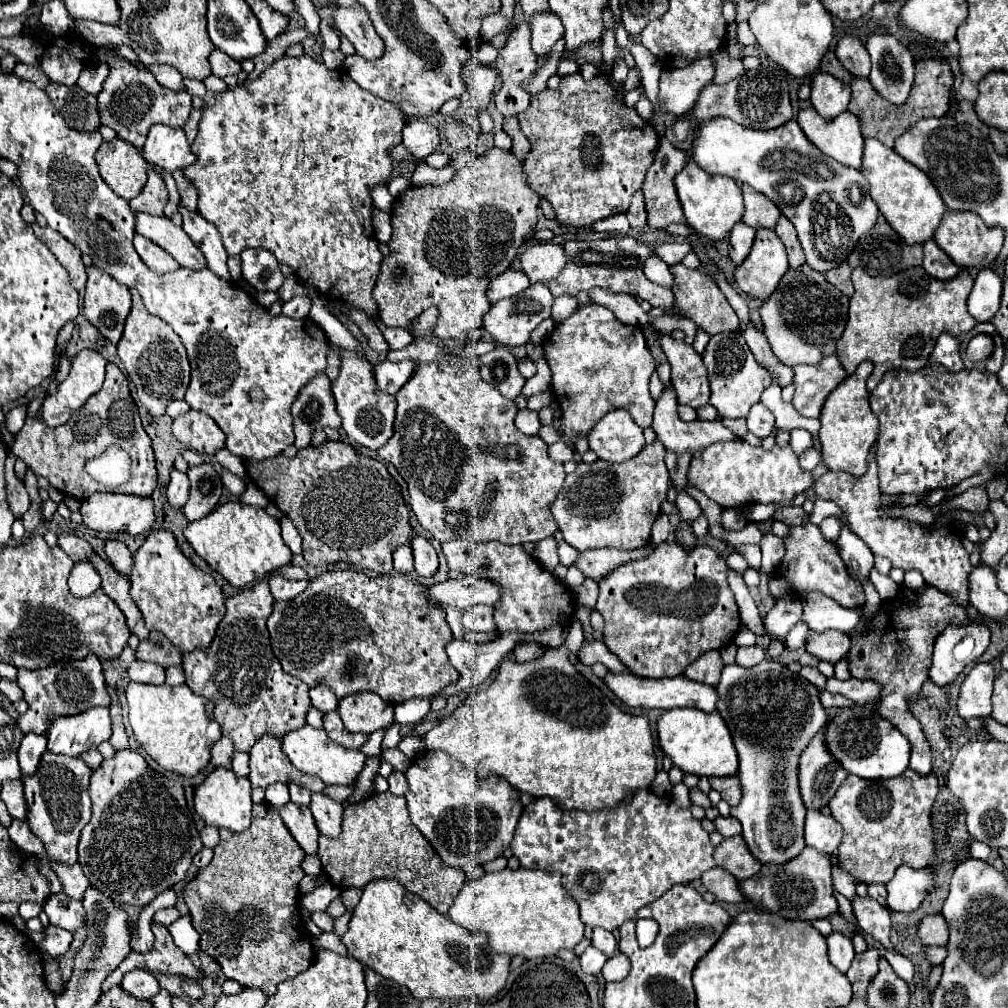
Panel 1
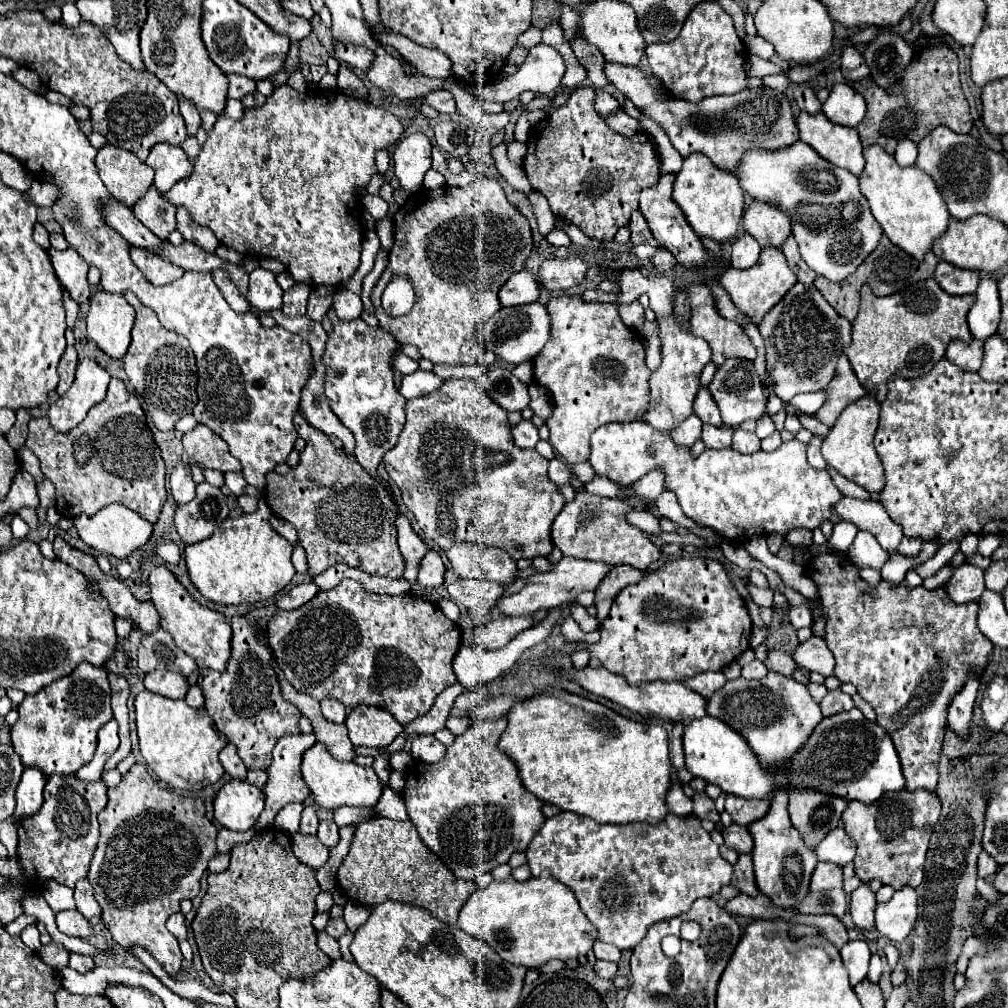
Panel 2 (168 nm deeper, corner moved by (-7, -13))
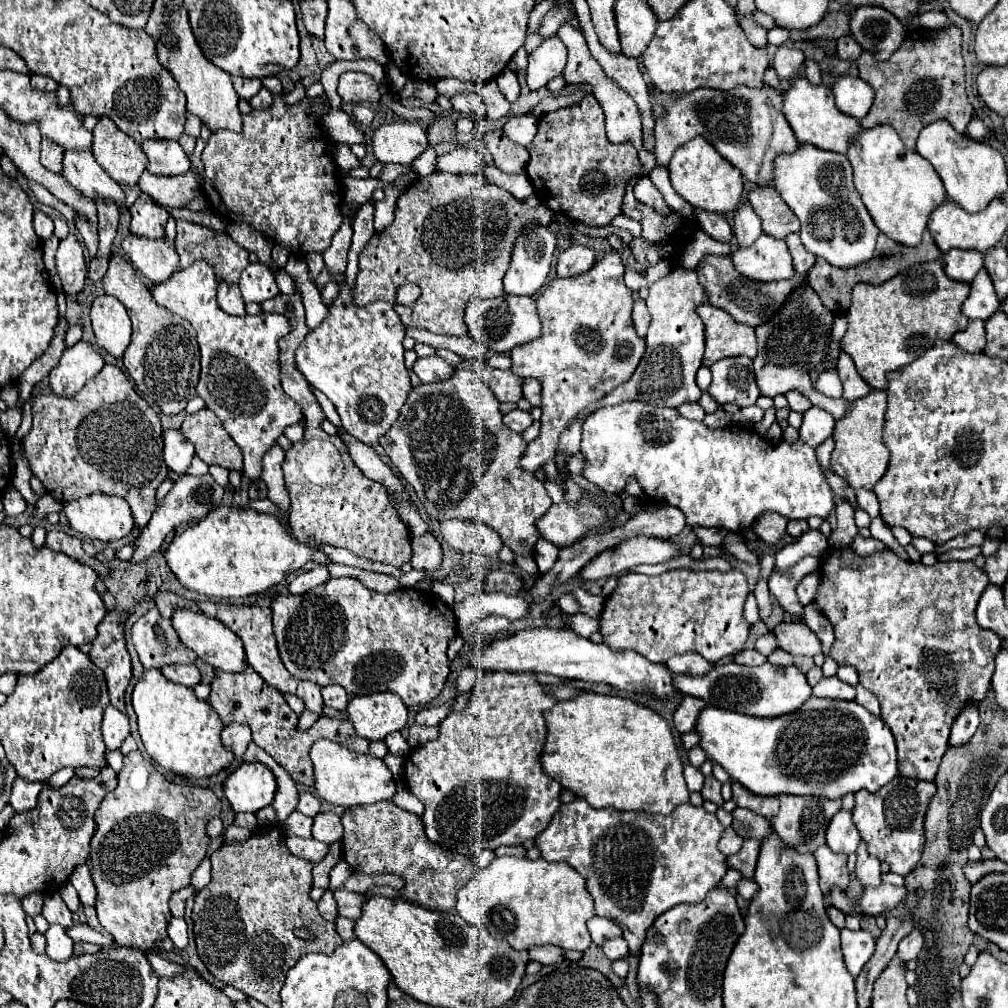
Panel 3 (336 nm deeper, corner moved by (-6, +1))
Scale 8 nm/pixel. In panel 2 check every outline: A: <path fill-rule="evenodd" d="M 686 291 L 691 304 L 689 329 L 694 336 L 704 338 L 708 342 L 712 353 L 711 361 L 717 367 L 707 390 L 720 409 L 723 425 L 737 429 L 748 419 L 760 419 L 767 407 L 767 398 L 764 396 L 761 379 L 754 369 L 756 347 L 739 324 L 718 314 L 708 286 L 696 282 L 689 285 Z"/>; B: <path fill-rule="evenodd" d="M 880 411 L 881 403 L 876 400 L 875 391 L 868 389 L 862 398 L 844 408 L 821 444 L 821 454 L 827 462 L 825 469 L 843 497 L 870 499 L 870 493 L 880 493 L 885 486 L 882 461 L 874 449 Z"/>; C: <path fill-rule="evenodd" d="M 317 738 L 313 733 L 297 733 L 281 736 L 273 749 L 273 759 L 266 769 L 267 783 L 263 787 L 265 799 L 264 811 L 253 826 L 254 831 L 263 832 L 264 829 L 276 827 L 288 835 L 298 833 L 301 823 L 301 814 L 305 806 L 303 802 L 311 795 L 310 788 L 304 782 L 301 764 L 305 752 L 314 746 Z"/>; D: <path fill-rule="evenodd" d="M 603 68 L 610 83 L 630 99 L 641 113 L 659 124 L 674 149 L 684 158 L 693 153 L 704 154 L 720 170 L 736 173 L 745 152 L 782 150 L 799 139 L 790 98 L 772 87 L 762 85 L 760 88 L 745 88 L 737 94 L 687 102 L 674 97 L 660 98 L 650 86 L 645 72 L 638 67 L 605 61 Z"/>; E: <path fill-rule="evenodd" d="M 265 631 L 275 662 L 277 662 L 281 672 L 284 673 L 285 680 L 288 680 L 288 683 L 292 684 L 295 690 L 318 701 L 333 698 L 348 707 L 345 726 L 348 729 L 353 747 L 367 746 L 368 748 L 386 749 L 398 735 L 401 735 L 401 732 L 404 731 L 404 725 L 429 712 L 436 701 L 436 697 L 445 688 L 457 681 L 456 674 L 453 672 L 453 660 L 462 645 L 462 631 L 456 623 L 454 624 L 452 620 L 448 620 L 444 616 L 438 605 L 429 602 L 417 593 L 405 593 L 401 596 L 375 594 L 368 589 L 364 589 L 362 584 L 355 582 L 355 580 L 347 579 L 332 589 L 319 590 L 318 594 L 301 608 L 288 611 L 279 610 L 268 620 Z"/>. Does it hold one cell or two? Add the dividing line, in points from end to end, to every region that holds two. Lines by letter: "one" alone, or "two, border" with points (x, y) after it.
A: two, border (753, 361), (750, 359), (728, 357), (717, 367)
B: two, border (827, 465), (831, 465), (840, 474), (863, 487), (869, 493)
C: two, border (302, 803), (296, 801), (286, 803), (274, 816), (272, 822), (275, 826)
D: one
E: two, border (349, 709), (361, 704), (383, 707), (403, 725)

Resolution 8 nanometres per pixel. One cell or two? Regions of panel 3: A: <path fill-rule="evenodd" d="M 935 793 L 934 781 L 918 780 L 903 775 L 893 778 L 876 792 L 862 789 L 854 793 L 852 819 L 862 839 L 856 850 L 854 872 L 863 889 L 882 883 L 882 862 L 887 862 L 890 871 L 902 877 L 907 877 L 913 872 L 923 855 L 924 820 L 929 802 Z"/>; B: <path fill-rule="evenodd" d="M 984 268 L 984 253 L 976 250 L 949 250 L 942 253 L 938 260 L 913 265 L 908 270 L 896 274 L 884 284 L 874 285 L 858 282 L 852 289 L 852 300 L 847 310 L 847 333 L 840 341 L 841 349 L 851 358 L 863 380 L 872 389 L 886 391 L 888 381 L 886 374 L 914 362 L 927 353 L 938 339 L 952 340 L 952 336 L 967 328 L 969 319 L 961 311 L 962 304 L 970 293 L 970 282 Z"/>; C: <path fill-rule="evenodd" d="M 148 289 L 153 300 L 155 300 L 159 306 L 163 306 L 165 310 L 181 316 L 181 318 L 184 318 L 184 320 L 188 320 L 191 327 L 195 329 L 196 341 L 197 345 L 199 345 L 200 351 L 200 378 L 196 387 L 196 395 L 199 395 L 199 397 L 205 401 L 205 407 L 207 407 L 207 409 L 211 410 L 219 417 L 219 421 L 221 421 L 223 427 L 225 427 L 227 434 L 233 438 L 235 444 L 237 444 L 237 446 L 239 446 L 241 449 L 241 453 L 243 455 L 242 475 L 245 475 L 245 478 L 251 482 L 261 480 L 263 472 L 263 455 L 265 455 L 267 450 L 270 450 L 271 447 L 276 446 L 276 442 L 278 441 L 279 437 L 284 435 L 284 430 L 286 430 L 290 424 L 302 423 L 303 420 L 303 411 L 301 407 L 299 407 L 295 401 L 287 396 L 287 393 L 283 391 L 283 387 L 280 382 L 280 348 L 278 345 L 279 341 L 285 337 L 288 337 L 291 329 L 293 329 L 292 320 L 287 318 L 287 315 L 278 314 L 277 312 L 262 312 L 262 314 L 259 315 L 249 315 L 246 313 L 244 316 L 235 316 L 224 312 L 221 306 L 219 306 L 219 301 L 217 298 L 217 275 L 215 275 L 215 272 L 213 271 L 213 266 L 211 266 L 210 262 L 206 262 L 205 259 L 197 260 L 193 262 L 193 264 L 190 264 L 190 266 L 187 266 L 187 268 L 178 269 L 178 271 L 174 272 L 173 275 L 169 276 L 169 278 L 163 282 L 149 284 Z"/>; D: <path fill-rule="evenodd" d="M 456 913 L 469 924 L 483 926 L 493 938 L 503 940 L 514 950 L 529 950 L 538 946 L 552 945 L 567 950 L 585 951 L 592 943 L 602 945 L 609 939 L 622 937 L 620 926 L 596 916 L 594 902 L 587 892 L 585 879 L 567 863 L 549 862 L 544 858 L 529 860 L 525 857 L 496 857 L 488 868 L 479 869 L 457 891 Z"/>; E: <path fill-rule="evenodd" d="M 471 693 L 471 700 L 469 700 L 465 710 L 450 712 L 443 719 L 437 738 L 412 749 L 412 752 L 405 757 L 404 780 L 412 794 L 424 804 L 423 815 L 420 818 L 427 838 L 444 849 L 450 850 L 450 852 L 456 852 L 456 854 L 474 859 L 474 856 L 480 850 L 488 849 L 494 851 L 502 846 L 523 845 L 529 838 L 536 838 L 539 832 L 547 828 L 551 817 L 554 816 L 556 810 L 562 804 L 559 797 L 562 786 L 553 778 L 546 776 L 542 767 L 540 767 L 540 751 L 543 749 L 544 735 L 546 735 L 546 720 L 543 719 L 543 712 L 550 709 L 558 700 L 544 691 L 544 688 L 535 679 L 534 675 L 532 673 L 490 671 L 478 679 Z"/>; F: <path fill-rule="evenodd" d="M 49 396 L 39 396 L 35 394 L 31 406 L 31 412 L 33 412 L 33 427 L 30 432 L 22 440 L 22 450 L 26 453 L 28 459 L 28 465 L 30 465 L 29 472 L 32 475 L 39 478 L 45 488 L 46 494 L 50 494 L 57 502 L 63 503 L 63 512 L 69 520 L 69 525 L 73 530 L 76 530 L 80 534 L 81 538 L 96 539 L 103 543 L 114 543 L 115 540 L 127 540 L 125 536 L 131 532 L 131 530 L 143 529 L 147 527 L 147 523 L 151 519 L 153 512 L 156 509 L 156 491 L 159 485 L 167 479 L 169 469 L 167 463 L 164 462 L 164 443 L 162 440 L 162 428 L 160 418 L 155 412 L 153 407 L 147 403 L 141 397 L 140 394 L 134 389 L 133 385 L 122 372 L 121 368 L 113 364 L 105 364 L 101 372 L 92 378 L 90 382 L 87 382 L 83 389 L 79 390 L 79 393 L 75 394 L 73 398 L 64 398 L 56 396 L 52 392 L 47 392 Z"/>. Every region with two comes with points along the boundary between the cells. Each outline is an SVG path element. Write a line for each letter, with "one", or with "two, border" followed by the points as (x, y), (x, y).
A: two, border (863, 840), (866, 850), (881, 862)
B: two, border (940, 259), (943, 272), (948, 277), (969, 283)
C: one
D: two, border (595, 915), (585, 924), (592, 942)
E: one
F: two, border (63, 503), (90, 493), (113, 493), (122, 497), (128, 503), (137, 528)

